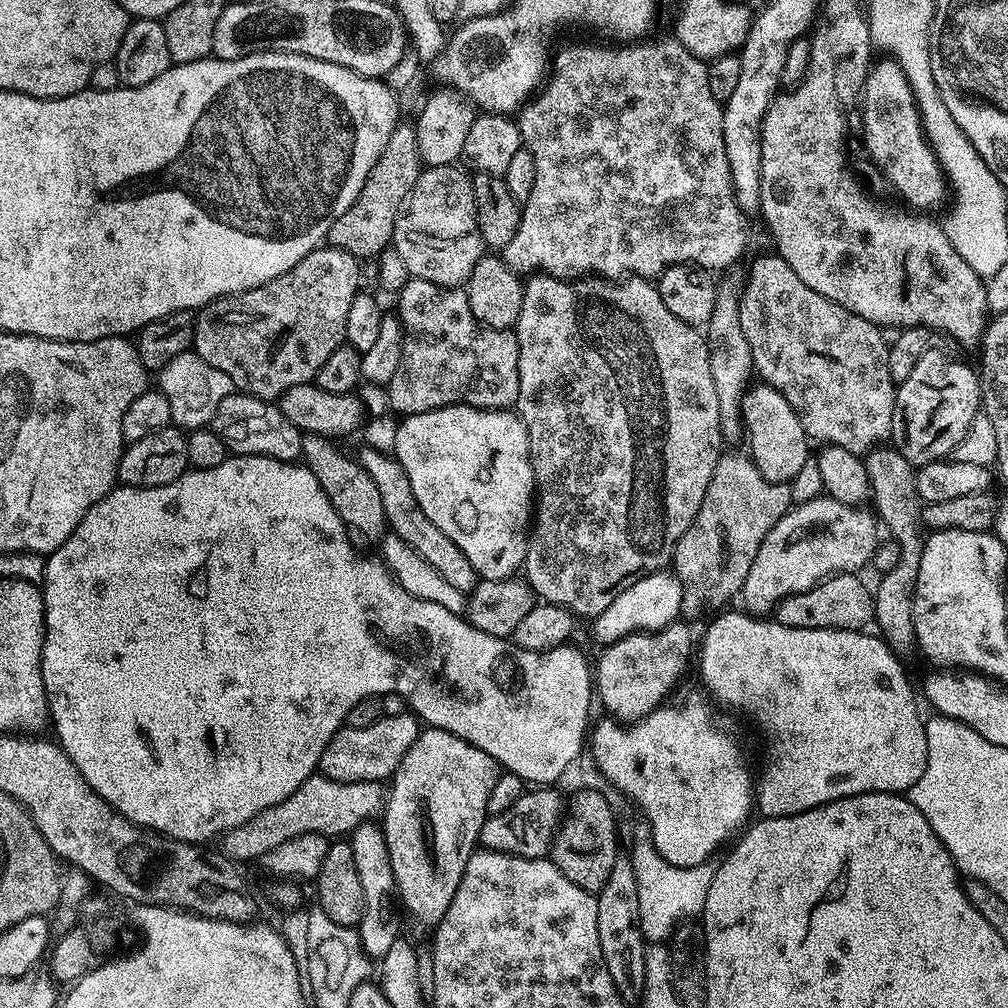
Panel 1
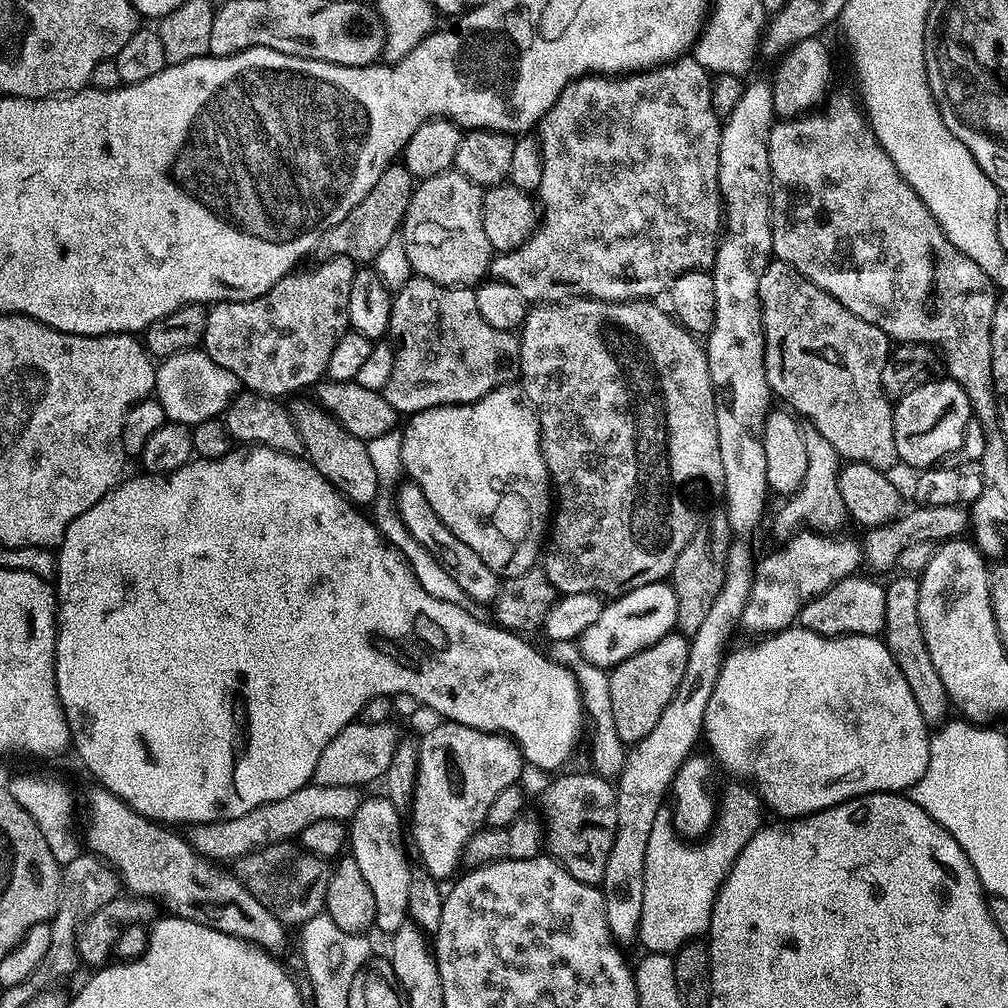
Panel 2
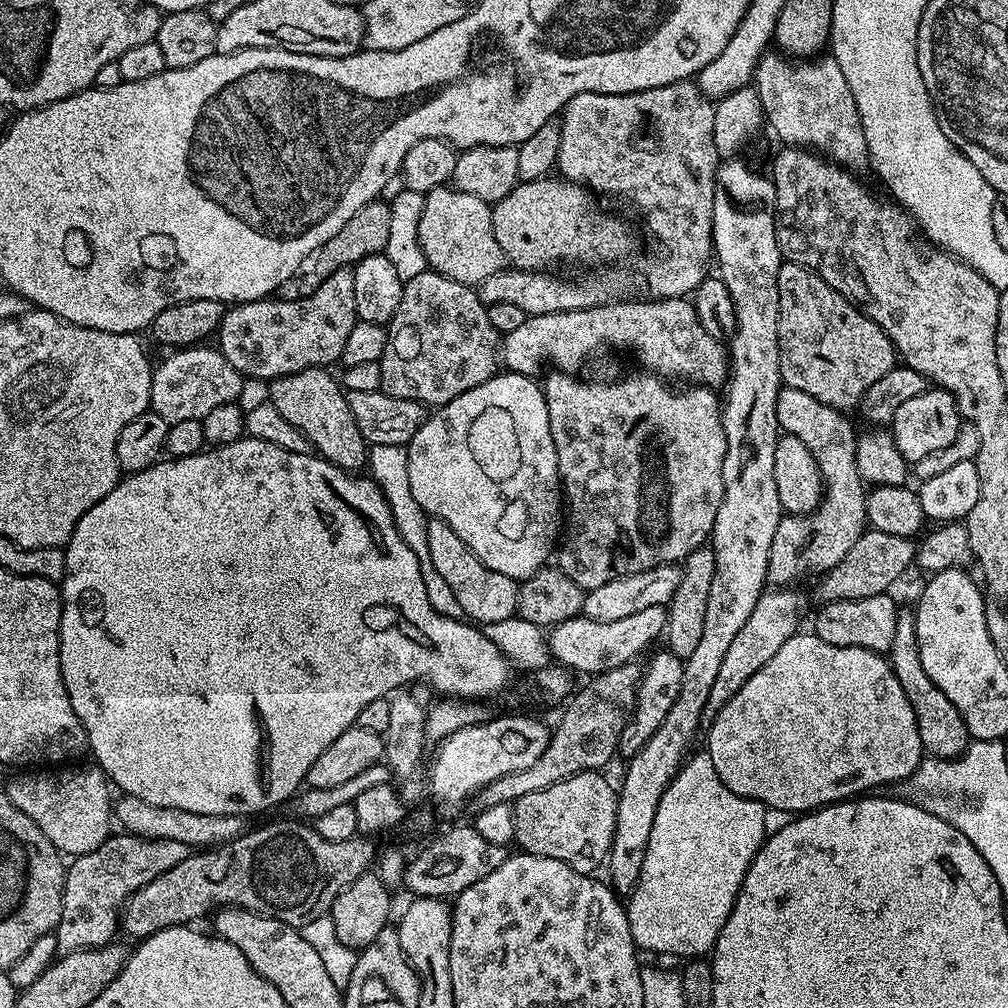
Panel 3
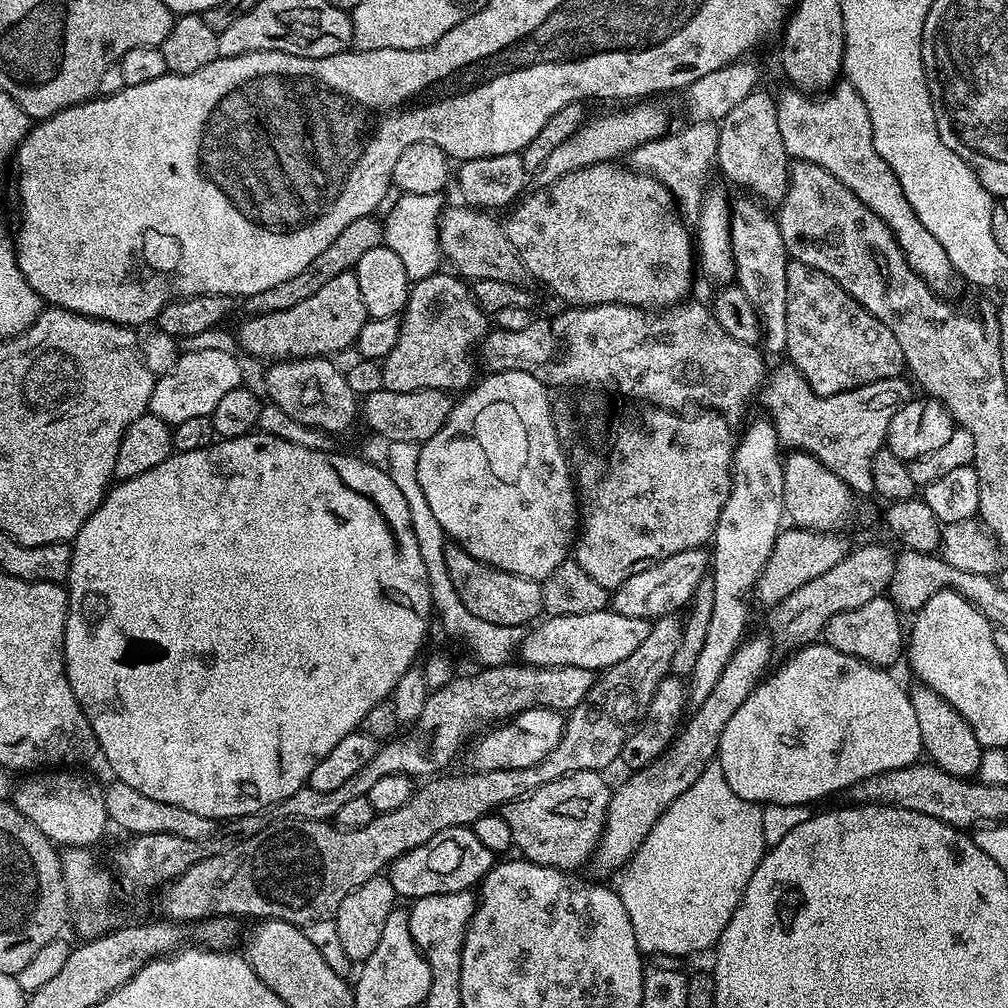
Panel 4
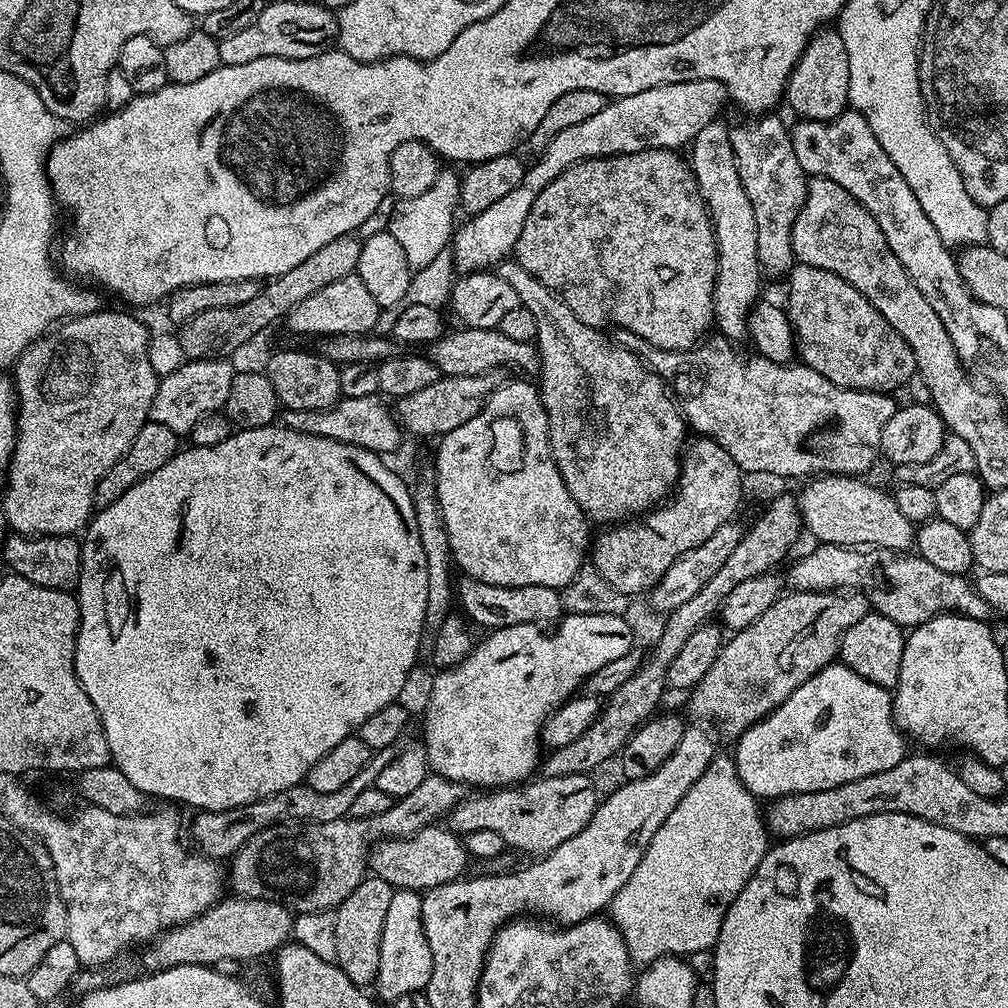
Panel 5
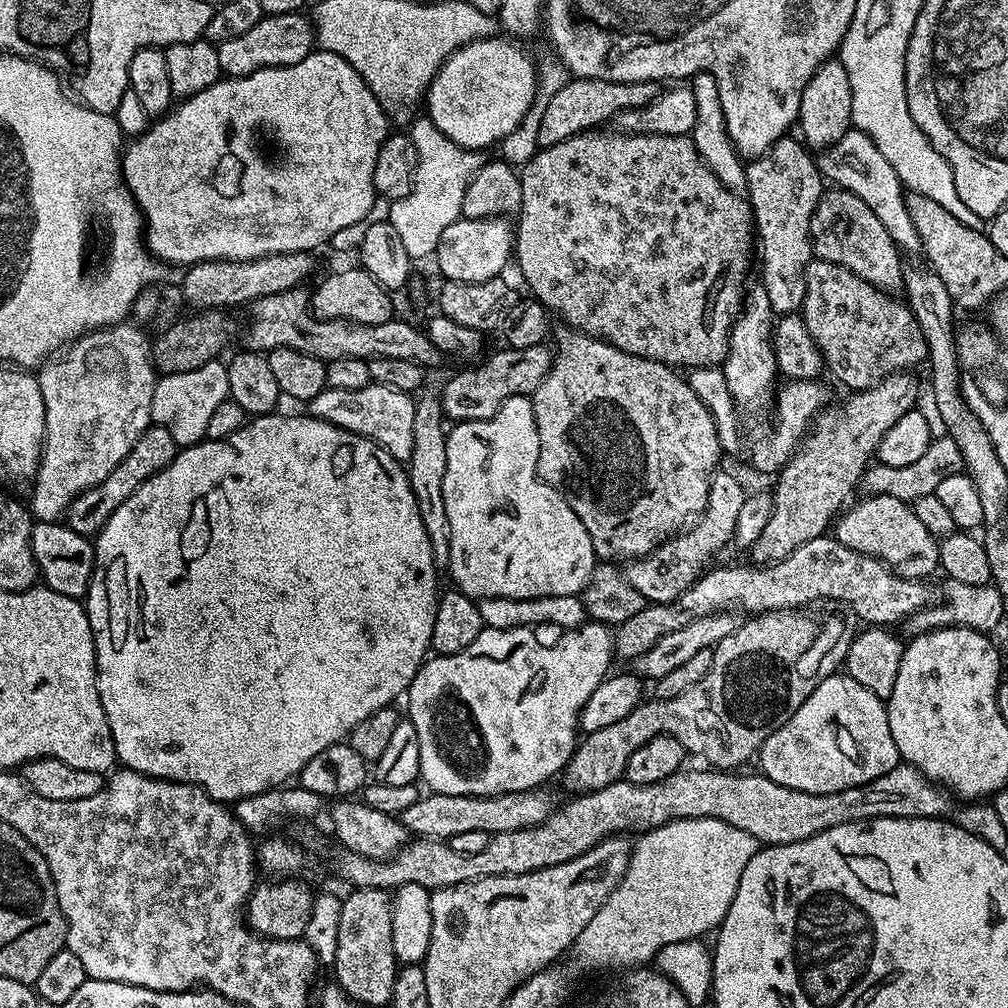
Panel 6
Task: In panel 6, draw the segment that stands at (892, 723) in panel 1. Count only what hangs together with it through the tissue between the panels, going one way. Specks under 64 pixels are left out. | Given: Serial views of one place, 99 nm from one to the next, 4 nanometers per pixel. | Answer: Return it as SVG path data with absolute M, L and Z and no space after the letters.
M833 674L794 710L794 714L766 742L758 753L759 771L769 776L778 786L790 786L790 790L802 790L806 794L834 794L838 790L850 790L850 786L862 786L901 763L898 746L890 734L888 709L885 701L879 700L866 686L858 686L847 674Z

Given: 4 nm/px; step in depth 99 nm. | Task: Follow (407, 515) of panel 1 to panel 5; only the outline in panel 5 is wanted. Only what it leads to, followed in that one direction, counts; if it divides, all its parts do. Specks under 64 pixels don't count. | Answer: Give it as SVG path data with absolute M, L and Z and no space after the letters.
M464 576L461 581L461 584L460 581L458 584L459 611L473 625L481 624L484 630L509 628L519 624L548 626L565 615L560 592L550 586L494 586L486 582L478 582L470 576Z

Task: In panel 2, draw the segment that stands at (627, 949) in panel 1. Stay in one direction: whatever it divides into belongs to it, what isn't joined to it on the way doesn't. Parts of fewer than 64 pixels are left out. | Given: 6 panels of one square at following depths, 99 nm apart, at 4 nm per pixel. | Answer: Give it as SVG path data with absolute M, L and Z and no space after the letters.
M736 544L726 552L724 581L722 590L710 606L710 614L698 629L698 634L690 637L686 674L670 698L670 706L662 710L658 726L642 738L642 742L627 749L625 764L618 779L616 789L616 833L614 846L610 846L610 858L606 858L606 874L602 881L602 891L606 902L606 924L617 944L627 946L640 934L642 922L642 893L646 890L646 842L650 842L650 830L654 830L654 818L665 807L664 795L669 795L672 784L684 761L693 755L696 743L701 743L704 730L704 715L718 682L720 667L724 665L728 639L732 631L740 628L742 610L752 589L754 559L752 552L744 544Z

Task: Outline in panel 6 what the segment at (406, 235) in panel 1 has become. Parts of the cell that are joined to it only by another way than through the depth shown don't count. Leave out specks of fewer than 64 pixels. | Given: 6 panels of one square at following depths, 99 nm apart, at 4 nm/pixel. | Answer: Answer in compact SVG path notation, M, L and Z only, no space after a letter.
M560 326L557 332L555 329L554 340L555 336L555 356L552 368L538 386L538 390L533 392L530 397L540 443L536 472L541 480L552 488L557 488L564 495L564 500L570 506L570 510L574 510L574 514L578 514L582 526L586 526L586 530L590 534L596 555L601 561L631 562L639 560L651 554L664 541L672 539L689 522L695 521L707 506L708 488L712 484L712 477L718 468L716 463L719 462L720 456L722 457L716 423L710 410L702 402L702 398L698 398L698 394L694 394L687 379L675 367L659 364L641 356L631 356L628 352L623 352L621 348L607 344L605 340L597 340L594 336L588 336L584 332L575 331L567 326Z

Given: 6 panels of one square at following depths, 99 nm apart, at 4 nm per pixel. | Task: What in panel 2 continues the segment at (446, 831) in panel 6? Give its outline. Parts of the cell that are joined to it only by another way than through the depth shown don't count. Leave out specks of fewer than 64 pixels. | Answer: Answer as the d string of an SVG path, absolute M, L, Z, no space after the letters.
M591 771L576 772L573 776L557 775L552 785L540 800L542 819L542 840L547 855L562 865L569 874L583 884L599 885L606 874L606 858L610 858L610 846L614 846L616 833L616 789L603 776Z

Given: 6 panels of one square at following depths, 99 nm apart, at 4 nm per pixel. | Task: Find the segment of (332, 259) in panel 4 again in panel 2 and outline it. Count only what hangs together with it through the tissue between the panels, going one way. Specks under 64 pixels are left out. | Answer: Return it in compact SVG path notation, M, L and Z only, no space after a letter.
M394 162L384 171L382 178L374 182L370 194L366 194L366 198L362 198L362 202L358 202L358 206L354 206L354 210L350 210L350 214L346 214L346 218L338 222L338 226L322 234L314 249L315 255L320 255L321 261L345 256L357 262L375 262L386 242L390 242L390 238L394 238L401 231L413 187L414 178L407 168L403 163Z

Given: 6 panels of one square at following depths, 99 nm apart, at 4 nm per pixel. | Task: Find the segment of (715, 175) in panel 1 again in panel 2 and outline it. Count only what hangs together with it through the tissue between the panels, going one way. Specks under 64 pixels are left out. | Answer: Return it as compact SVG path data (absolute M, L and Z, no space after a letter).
M681 58L671 66L649 68L647 72L620 74L615 78L608 74L593 74L582 76L568 84L562 94L558 94L554 106L546 110L538 125L542 154L542 186L538 193L542 205L542 221L539 230L533 232L527 242L513 252L493 255L491 279L509 284L529 302L567 302L577 298L619 302L663 297L682 274L711 269L722 235L722 201L718 182L722 120L716 115L712 105L712 81L709 71L696 60Z

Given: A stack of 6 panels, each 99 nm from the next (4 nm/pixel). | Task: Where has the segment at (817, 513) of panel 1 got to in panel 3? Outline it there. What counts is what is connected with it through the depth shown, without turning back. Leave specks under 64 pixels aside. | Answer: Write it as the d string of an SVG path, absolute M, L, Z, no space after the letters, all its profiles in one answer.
M780 586L775 590L766 590L758 598L750 618L746 618L742 630L738 630L734 642L726 649L726 659L718 669L718 678L710 690L710 698L706 698L705 721L712 721L722 706L726 706L726 702L730 702L730 698L734 698L734 694L738 694L738 690L742 690L742 686L746 686L746 682L750 682L750 678L754 678L754 674L758 674L758 670L762 670L762 666L774 658L774 654L778 654L782 642L797 635L799 628L796 627L800 624L800 615L808 600L796 590L792 586Z

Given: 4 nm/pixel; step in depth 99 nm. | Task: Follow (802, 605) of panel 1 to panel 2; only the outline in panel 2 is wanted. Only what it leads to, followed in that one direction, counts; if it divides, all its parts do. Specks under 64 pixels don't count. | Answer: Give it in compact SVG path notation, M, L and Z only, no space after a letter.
M853 574L830 586L800 611L799 627L819 636L875 636L879 637L886 622L885 585Z

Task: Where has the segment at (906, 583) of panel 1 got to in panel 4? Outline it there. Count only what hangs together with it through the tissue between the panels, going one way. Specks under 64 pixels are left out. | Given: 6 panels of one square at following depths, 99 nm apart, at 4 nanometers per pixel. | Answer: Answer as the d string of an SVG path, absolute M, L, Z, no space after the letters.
M916 686L916 689L911 689L910 695L914 715L918 717L918 730L922 734L922 749L927 759L946 770L946 774L975 777L980 771L980 760L984 757L985 749L981 748L978 738L974 738L974 730L966 718L962 718L962 714L958 714L958 710L954 710L954 706L950 706L950 702L946 702L946 698L934 690Z

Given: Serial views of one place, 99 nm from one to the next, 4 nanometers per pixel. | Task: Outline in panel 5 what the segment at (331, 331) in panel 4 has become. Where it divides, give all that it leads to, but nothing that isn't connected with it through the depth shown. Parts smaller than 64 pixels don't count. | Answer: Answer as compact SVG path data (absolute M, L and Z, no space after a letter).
M358 275L338 278L338 282L330 282L330 286L318 290L318 294L310 294L306 302L298 302L294 310L290 310L286 317L286 325L292 332L305 332L315 338L330 336L359 336L373 331L372 328L379 322L382 309L378 302L370 295L370 290L362 283Z

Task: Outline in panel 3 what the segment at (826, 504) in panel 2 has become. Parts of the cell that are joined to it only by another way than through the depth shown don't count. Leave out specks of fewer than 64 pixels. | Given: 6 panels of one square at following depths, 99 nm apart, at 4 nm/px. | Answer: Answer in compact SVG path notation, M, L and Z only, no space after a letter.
M781 387L780 395L776 397L776 413L781 433L798 438L798 442L802 442L802 446L806 446L806 450L814 454L814 462L818 462L827 492L822 506L811 513L812 528L782 526L774 530L774 542L770 542L767 583L772 586L792 586L797 583L795 580L800 580L803 576L812 576L815 572L826 574L831 568L838 566L838 562L846 558L846 553L852 549L854 542L862 538L862 534L869 527L866 514L866 485L860 479L856 465L856 432L852 429L850 421L836 420L837 409L818 402L818 398L810 398L810 394L802 394L802 390Z

